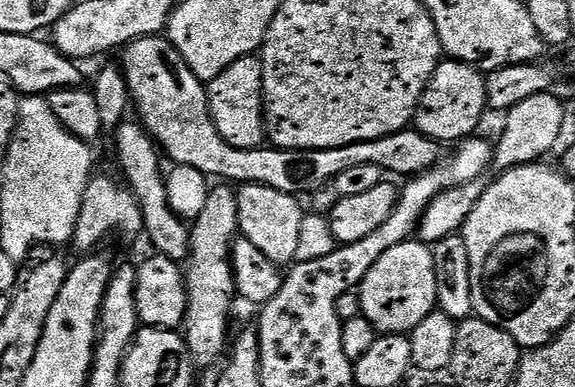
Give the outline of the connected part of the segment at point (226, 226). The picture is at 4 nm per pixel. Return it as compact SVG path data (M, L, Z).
M220 183L209 190L206 206L202 213L194 221L193 231L188 235L188 267L186 263L185 278L188 288L188 307L185 315L185 340L195 352L213 351L223 352L227 347L220 343L220 339L230 339L230 311L232 309L232 292L235 290L235 279L233 277L233 266L231 265L231 245L239 232L238 226L238 199L235 190L227 184Z

